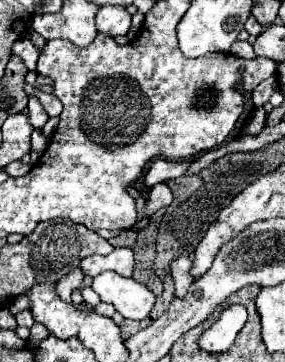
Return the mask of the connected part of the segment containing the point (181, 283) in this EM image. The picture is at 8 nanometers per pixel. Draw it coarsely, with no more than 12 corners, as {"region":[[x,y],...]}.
{"region":[[181,256],[171,264],[175,296],[183,298],[195,280],[193,262]]}

